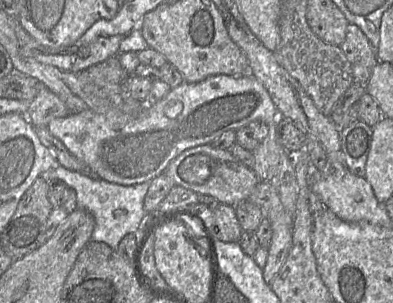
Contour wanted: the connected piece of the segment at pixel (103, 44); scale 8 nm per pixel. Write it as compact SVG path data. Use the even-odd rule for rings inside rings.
M17 20L16 36L19 47L28 47L31 57L42 64L55 66L71 73L82 72L89 67L119 54L119 46L125 35L99 37L88 45L52 48L37 42Z

